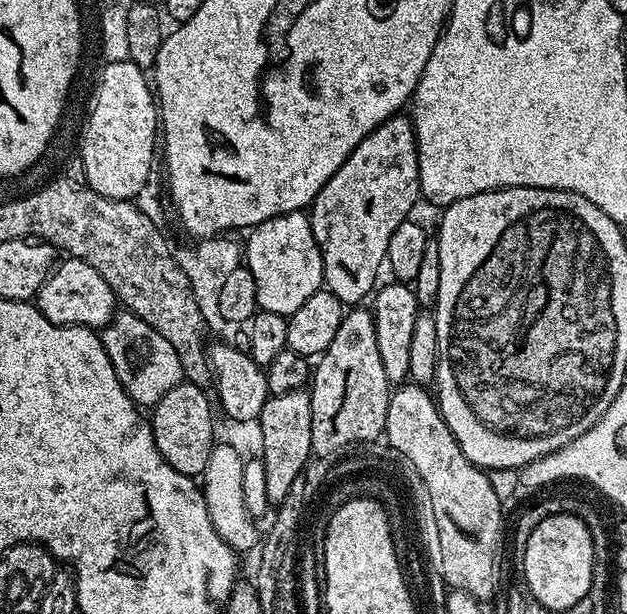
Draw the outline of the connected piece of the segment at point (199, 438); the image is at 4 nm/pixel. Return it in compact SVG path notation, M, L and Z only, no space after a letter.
M184 380L169 388L149 414L157 452L161 452L163 459L182 474L202 475L205 464L209 464L209 452L217 444L215 418L211 415L213 402L209 394L207 399L206 393L208 391L204 387Z

